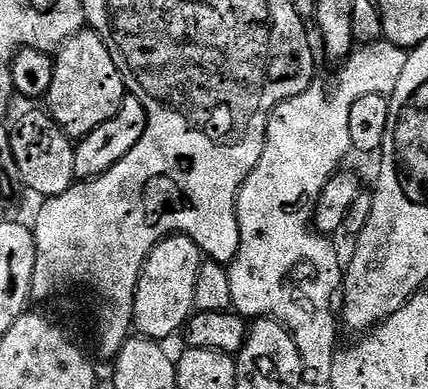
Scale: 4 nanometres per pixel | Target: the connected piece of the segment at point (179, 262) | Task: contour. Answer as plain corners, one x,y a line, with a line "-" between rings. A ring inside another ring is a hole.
168,236
146,258
140,281
136,287
132,323
135,331
145,340
168,342
172,335
179,333
188,324
193,315
196,303
194,302
194,286
198,286
198,270
202,263
200,247
188,236

